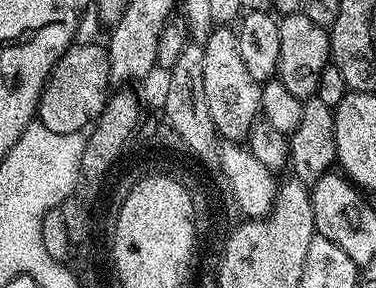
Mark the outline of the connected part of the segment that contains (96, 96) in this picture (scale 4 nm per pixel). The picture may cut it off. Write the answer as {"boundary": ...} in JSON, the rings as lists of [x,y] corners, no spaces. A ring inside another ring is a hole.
{"boundary":[[[73,43],[68,46],[67,51],[60,56],[58,63],[50,71],[48,82],[44,84],[44,90],[40,96],[40,104],[38,106],[39,124],[50,127],[50,131],[58,131],[59,133],[78,133],[87,130],[89,126],[95,122],[100,116],[100,112],[104,110],[104,104],[108,102],[110,96],[110,88],[113,84],[110,75],[110,59],[108,58],[107,48],[103,44],[100,45],[80,45],[81,43]]]}

